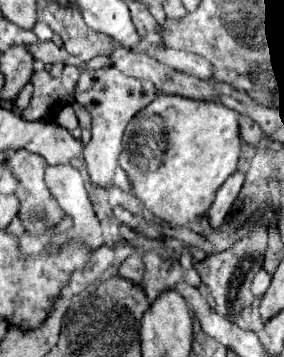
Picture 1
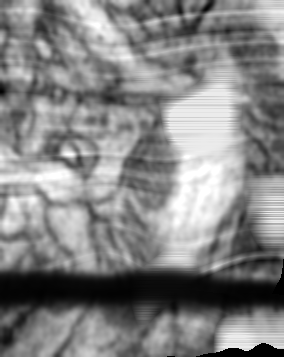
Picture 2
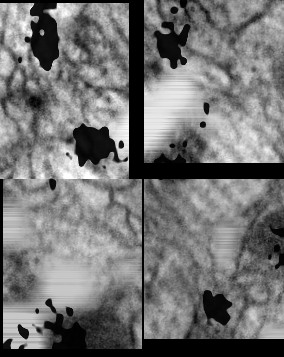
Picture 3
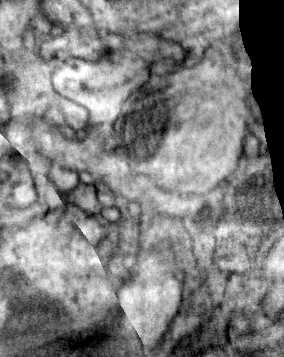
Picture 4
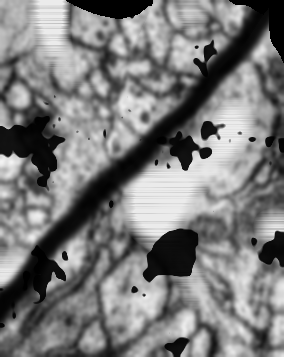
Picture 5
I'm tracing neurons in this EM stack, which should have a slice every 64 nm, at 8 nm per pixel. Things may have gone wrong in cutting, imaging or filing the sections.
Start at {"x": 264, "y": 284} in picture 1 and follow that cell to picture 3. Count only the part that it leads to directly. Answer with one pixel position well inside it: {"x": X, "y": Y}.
{"x": 253, "y": 319}

